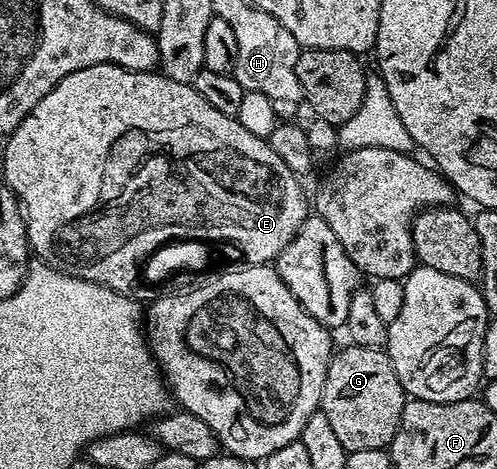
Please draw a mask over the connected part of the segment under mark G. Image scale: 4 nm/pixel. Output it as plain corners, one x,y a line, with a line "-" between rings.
351,343
345,347
339,347
330,357
320,410
324,418
328,418
340,446
344,446
347,453
389,449
392,438
396,438
408,399
400,378
396,378
390,355
382,348

